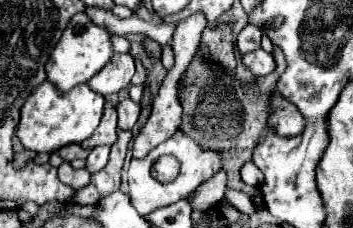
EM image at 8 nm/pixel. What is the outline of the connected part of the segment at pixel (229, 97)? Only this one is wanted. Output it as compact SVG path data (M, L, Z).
M196 56L186 70L186 76L182 78L180 102L184 108L184 116L182 116L180 130L186 136L192 136L192 140L196 140L196 144L200 144L200 148L220 152L222 168L228 174L226 186L232 190L246 192L250 198L256 196L256 188L242 182L240 168L244 162L250 160L252 148L254 148L262 128L266 126L268 100L274 92L276 80L282 70L284 70L284 64L280 64L266 78L254 78L252 82L244 82L244 80L238 80L224 66L212 62L204 56Z

